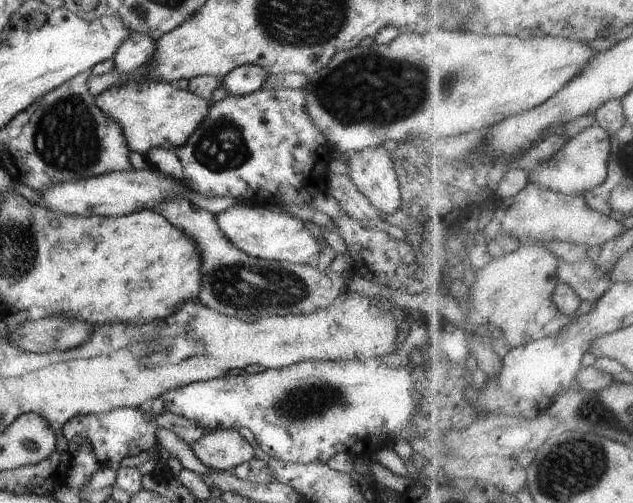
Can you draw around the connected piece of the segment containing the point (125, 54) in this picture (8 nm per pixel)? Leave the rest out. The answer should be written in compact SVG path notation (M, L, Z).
M133 32L119 45L111 57L115 69L121 72L133 72L147 66L155 52L155 40L147 35Z

